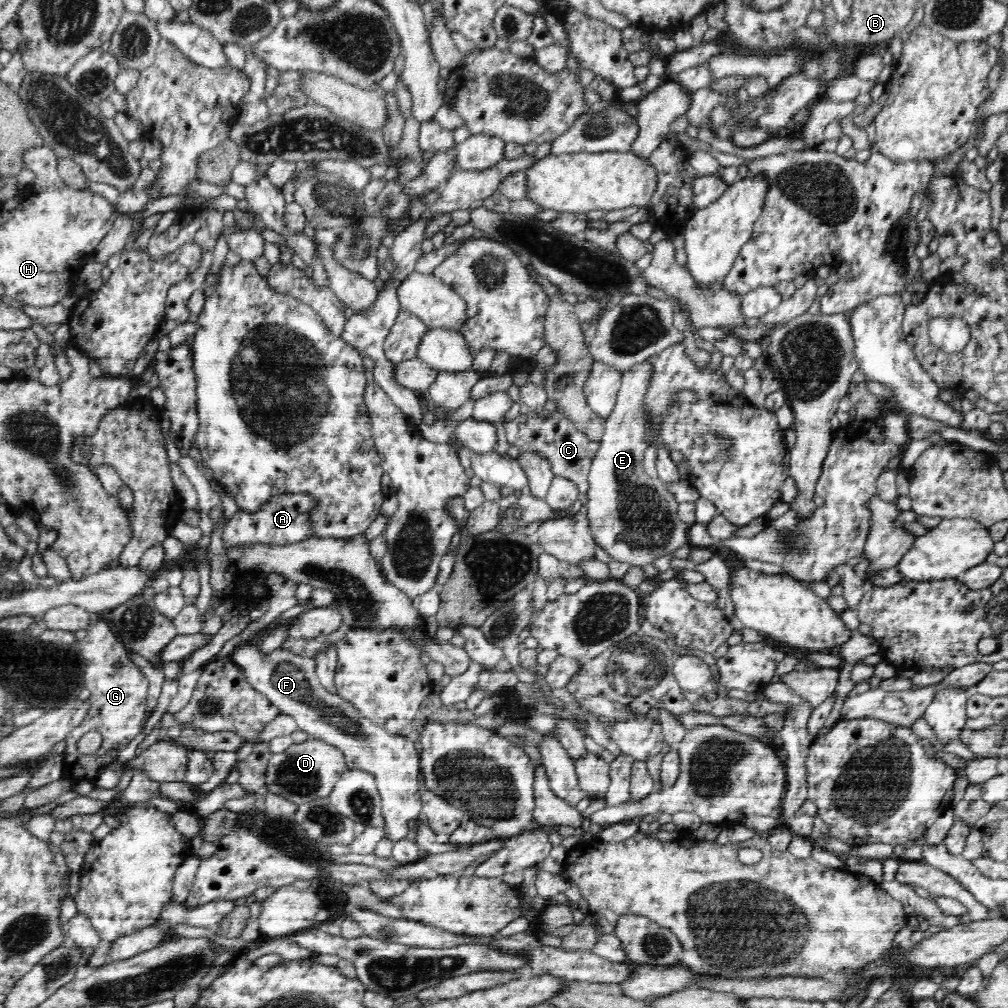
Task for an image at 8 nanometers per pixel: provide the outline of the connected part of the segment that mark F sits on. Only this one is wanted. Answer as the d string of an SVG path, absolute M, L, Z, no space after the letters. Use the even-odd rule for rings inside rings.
M260 640L240 644L228 659L241 668L242 675L252 688L266 696L282 714L294 717L300 730L307 732L310 738L324 740L340 750L348 769L363 770L374 776L382 796L384 836L392 842L412 836L413 825L423 819L422 791L418 789L421 760L414 742L374 726L350 701L338 694L330 694L319 683L314 659L294 654L284 647L264 653L260 651Z

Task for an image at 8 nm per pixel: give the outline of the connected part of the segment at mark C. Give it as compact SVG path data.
M520 413L514 420L505 423L504 432L508 445L519 448L522 453L539 452L552 465L554 477L562 477L576 483L580 494L587 494L591 463L600 448L600 441L588 440L568 417L560 413L554 413L551 417L543 417L539 413Z

